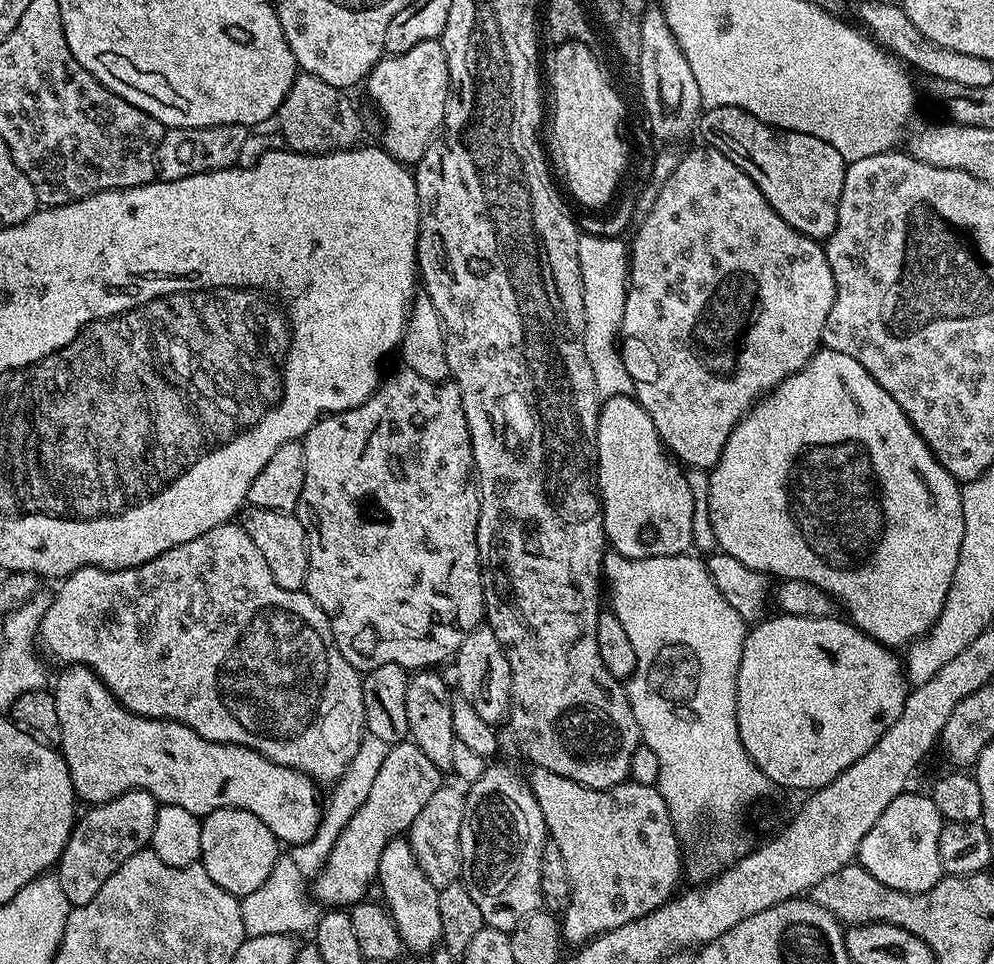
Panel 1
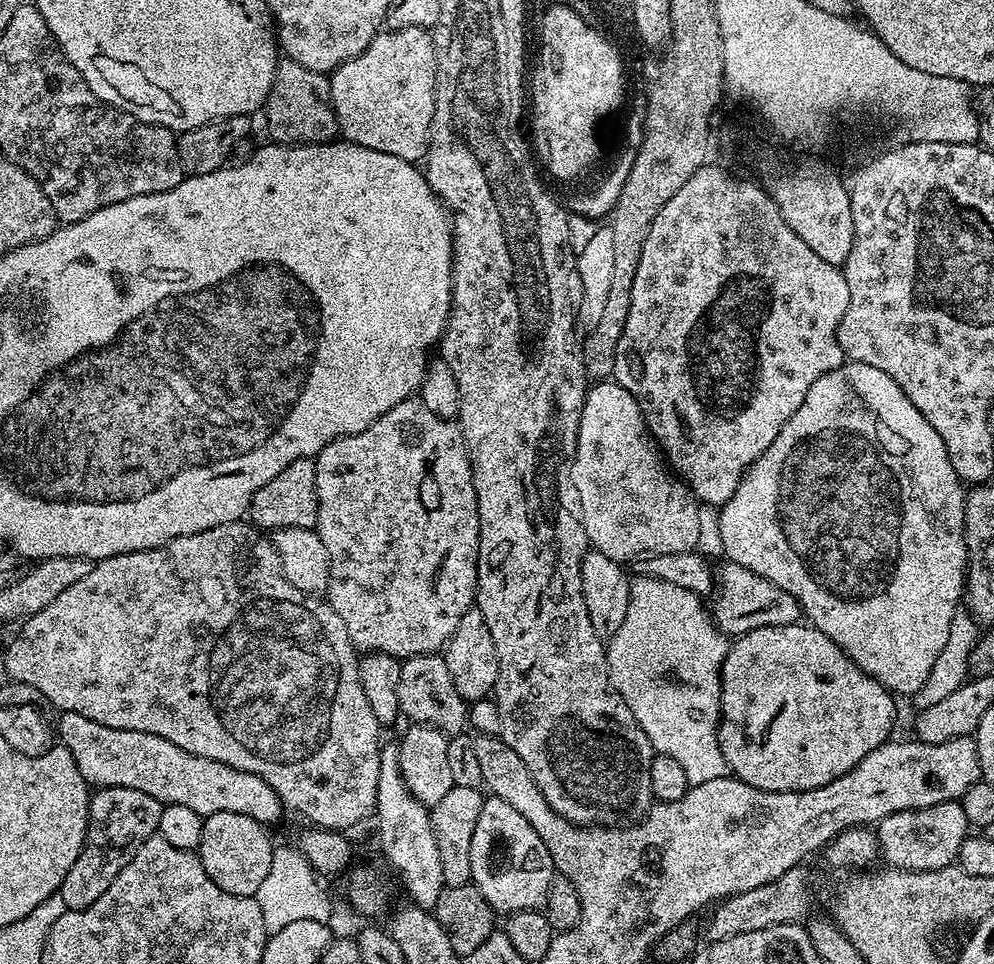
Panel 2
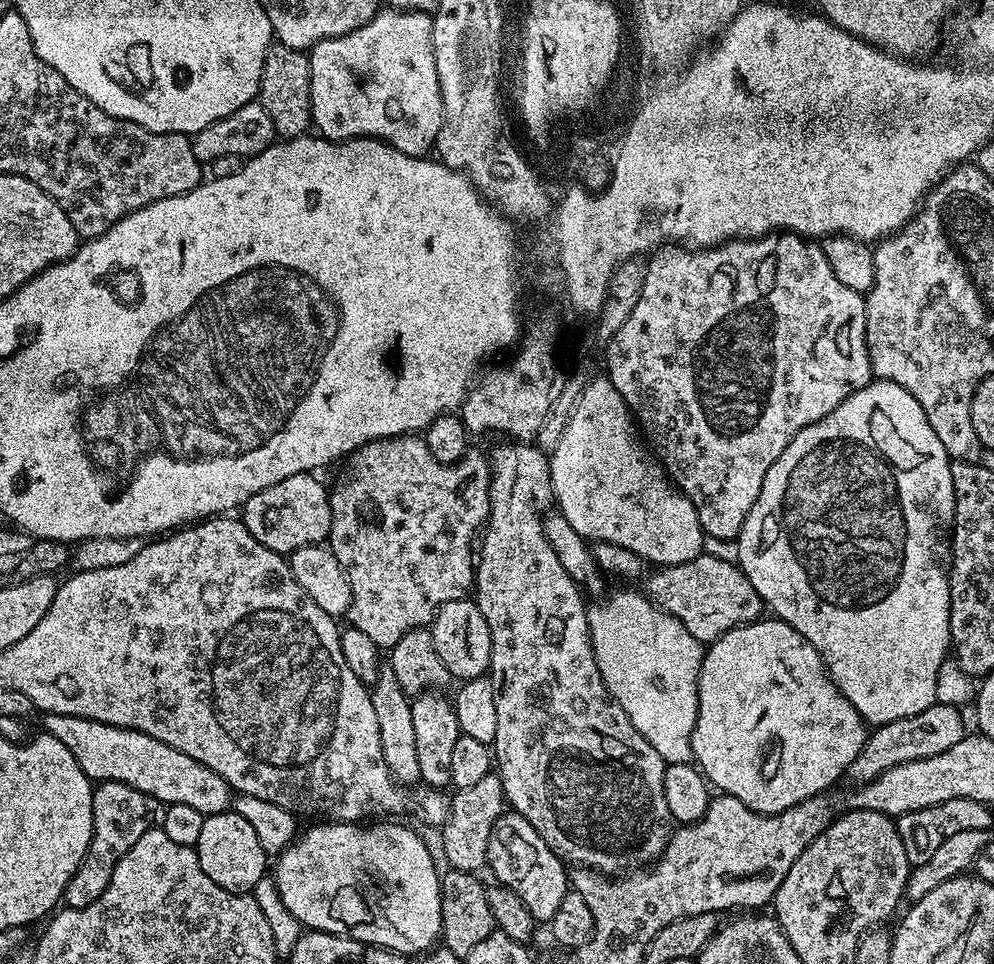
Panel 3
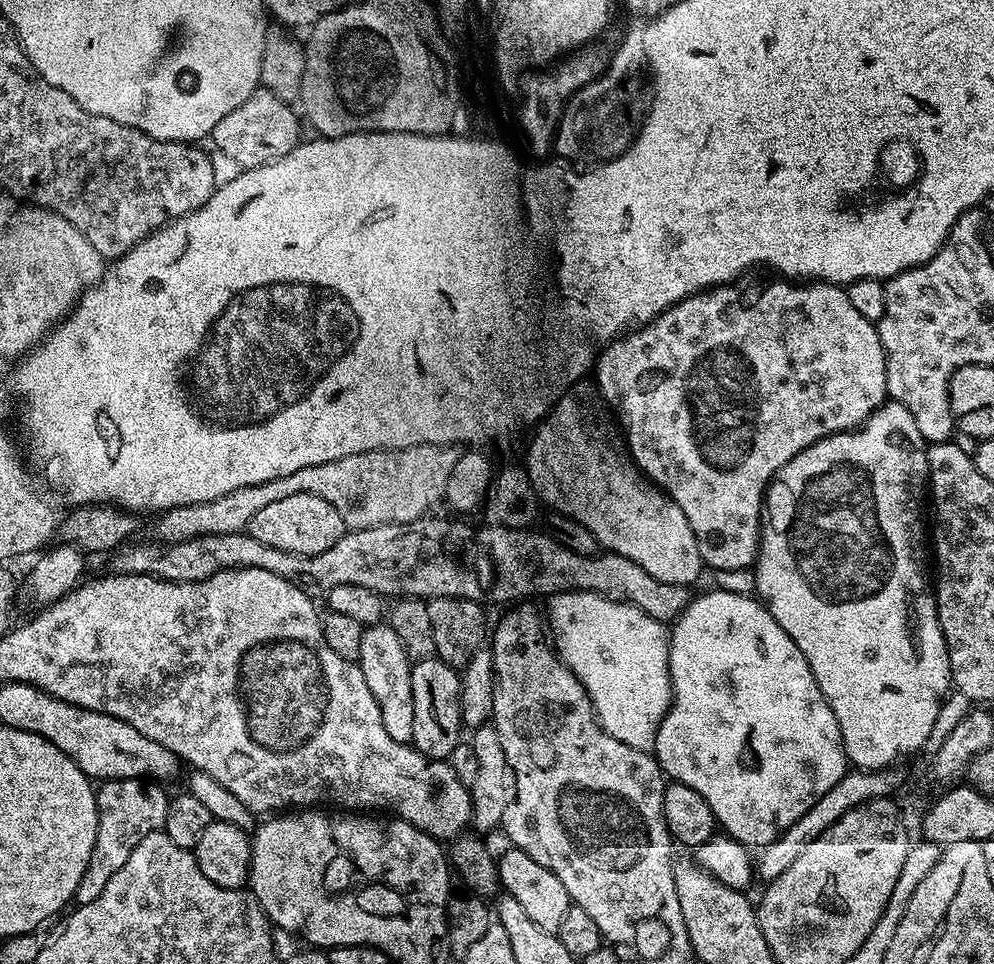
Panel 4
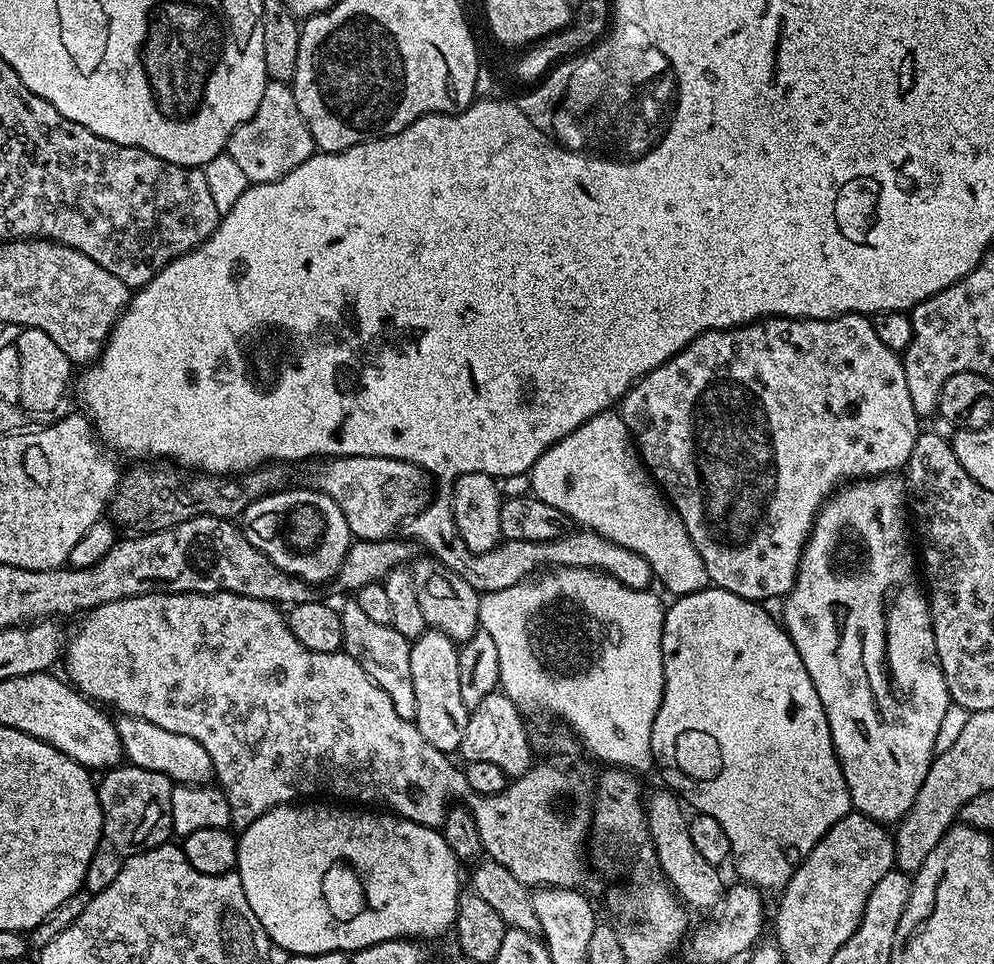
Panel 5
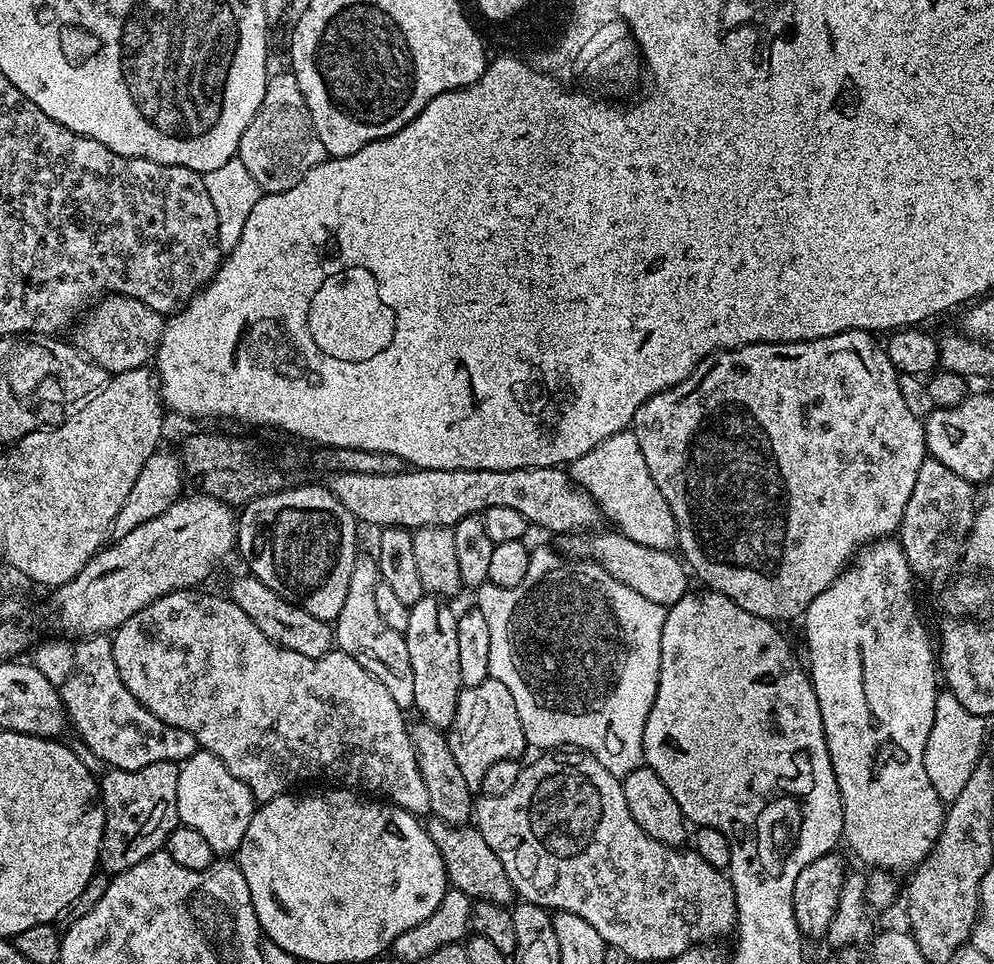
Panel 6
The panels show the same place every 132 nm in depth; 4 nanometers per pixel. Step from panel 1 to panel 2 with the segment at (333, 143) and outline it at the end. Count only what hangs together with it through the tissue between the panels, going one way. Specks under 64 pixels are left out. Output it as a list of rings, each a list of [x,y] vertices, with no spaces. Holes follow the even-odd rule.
[[[287,58],[276,61],[274,82],[270,86],[270,94],[262,109],[262,117],[268,123],[268,132],[277,144],[295,146],[298,144],[327,144],[335,141],[338,136],[336,116],[332,113],[332,105],[327,99],[322,98],[322,76],[314,70],[306,70],[302,62],[294,62]]]

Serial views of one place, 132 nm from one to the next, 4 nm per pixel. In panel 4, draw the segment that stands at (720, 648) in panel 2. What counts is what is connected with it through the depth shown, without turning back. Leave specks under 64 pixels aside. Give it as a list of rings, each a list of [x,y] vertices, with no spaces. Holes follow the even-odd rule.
[[[558,592],[549,600],[552,601],[548,604],[546,624],[551,639],[564,663],[584,683],[592,703],[596,705],[604,731],[626,742],[626,746],[634,746],[643,752],[649,751],[650,746],[657,743],[661,725],[674,704],[669,629],[661,621],[647,616],[641,608],[617,600],[607,600],[593,592]]]

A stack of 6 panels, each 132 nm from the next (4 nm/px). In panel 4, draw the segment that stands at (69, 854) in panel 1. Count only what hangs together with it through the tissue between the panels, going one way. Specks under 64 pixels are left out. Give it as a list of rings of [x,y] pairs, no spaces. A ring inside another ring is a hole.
[[[147,778],[135,780],[106,780],[96,788],[96,809],[98,810],[98,830],[94,850],[90,850],[90,862],[86,862],[86,870],[78,882],[78,890],[74,897],[77,905],[94,902],[106,882],[122,870],[126,858],[146,838],[146,834],[159,832],[166,822],[166,806],[170,799],[159,783]]]

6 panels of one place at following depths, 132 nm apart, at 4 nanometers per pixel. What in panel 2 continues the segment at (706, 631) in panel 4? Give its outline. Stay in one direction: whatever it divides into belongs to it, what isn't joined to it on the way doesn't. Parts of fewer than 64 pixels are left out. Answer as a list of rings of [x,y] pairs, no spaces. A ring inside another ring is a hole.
[[[807,622],[791,624],[790,626],[766,626],[758,630],[750,630],[744,636],[735,637],[731,641],[724,665],[720,667],[720,729],[718,742],[722,754],[726,758],[731,775],[736,779],[754,786],[758,790],[771,792],[801,792],[826,786],[834,778],[842,778],[870,750],[885,743],[893,735],[892,723],[896,720],[896,704],[893,693],[884,688],[870,674],[866,674],[840,647],[837,646],[822,630],[813,628]]]

